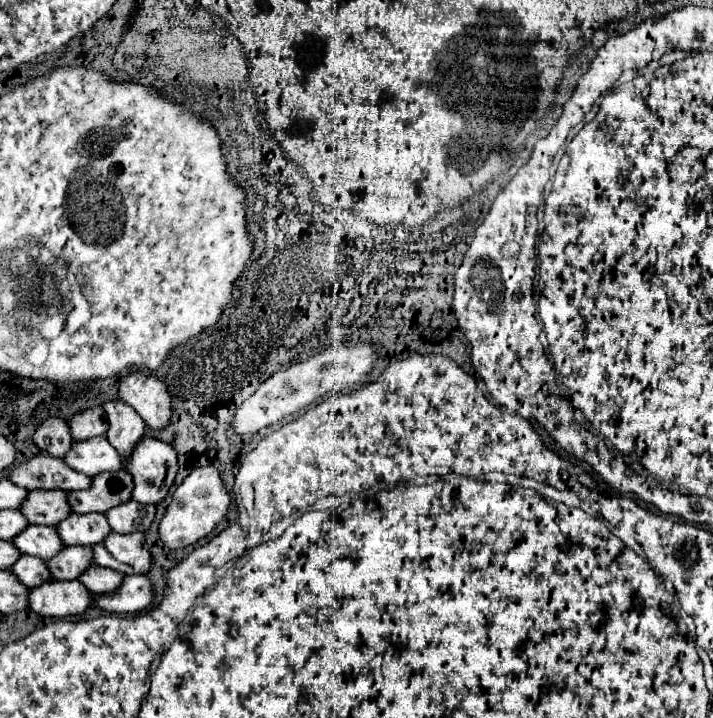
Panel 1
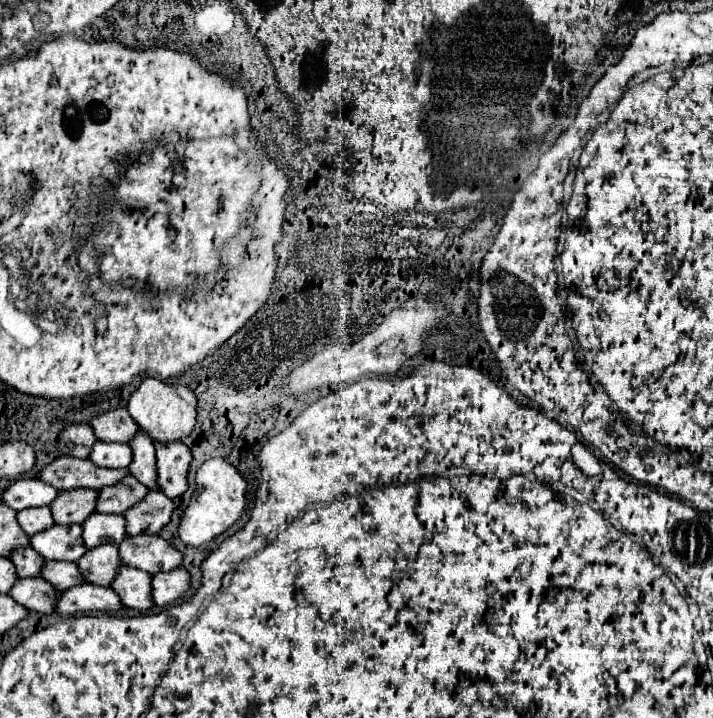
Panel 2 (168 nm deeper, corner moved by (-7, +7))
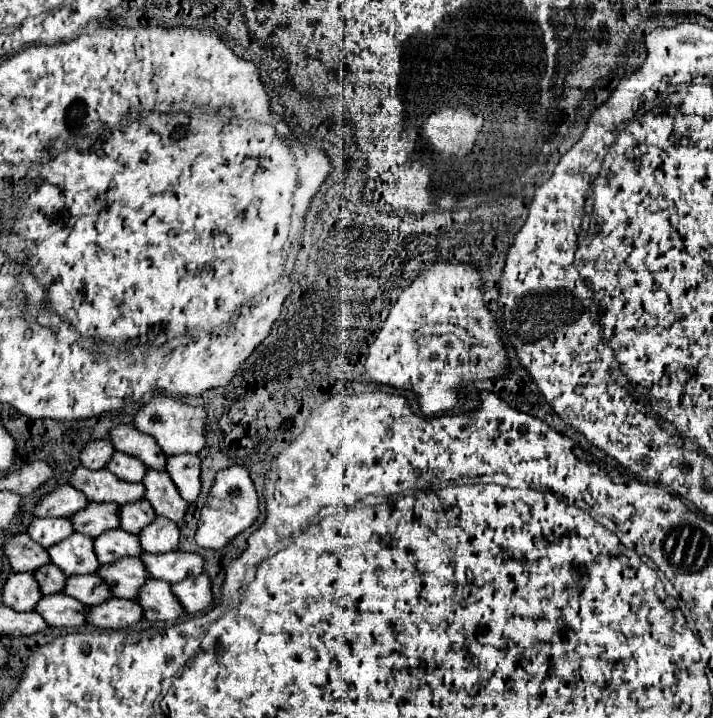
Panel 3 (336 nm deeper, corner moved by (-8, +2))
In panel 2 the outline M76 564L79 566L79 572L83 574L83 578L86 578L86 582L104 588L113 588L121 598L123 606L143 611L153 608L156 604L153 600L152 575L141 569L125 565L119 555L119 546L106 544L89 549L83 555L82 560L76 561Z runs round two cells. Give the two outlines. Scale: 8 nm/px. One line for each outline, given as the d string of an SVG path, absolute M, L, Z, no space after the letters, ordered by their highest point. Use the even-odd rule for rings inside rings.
M106 544L98 548L89 549L82 560L76 561L79 572L86 578L86 582L111 588L118 576L119 568L124 565L119 555L119 546Z
M128 565L119 568L111 588L119 595L123 606L139 611L153 608L152 575Z

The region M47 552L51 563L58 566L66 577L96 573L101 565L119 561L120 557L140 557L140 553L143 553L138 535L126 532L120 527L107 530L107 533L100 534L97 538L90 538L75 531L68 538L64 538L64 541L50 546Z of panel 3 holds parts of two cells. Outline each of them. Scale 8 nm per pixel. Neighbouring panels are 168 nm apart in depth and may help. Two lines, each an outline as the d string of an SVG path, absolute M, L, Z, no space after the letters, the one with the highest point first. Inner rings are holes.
M116 528L93 538L93 549L100 565L119 561L120 557L140 557L143 553L137 534Z
M74 532L47 549L51 563L67 576L96 573L100 562L93 549L93 538Z

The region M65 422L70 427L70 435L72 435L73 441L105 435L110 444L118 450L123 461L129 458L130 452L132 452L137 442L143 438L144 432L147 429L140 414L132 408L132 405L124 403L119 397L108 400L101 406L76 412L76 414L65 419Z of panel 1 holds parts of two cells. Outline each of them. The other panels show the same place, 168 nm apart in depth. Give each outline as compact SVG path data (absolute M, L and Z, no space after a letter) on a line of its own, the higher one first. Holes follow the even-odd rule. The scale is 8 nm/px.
M119 397L104 402L101 407L109 425L105 436L124 461L129 458L137 442L143 438L146 424L132 405L124 403Z
M101 406L76 412L76 414L65 419L65 422L70 427L70 435L72 435L73 441L103 436L107 434L109 428L108 419Z

